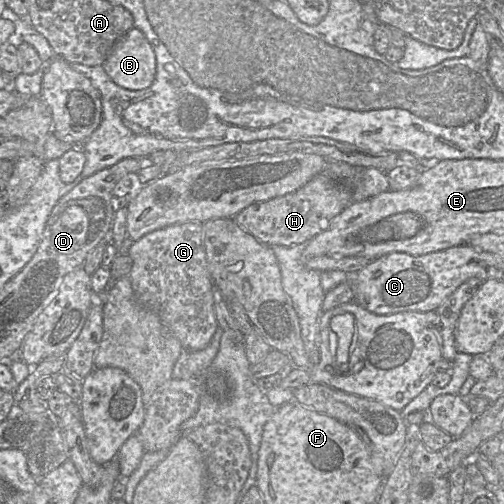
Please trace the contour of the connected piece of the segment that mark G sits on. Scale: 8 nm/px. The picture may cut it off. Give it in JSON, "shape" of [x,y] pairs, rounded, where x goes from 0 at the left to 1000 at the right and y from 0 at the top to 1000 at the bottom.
{"shape":[[[381,438],[306,456],[276,476],[264,478],[252,504],[262,514],[256,552],[274,599],[319,629],[351,667],[365,692],[373,696],[405,692],[433,653],[433,641],[425,613],[429,569],[413,536],[403,442]]]}

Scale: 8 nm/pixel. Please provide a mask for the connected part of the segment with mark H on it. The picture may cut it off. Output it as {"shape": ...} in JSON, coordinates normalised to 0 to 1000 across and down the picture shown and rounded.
{"shape":[[[651,319],[645,333],[591,377],[538,397],[508,401],[462,433],[486,458],[530,488],[581,488],[607,484],[633,462],[645,458],[659,437],[687,411],[702,403],[700,381],[714,355],[714,339],[732,331],[708,331],[679,319]]]}

